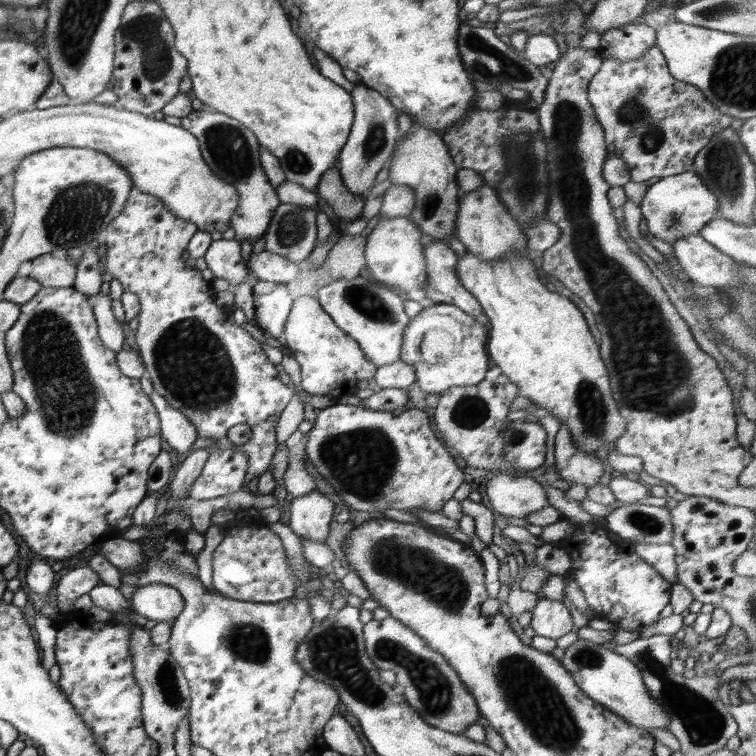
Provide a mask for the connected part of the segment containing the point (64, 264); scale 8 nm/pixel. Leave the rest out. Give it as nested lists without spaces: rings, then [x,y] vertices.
[[[44,253],[31,260],[32,270],[28,278],[38,280],[42,287],[72,287],[77,274],[77,266],[69,258],[61,260],[52,253]]]

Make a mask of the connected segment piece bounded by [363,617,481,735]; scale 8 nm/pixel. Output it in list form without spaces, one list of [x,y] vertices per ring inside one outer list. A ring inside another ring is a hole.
[[[394,617],[380,621],[371,619],[363,626],[363,636],[366,652],[374,666],[396,673],[396,683],[404,688],[403,696],[407,704],[416,710],[426,724],[462,735],[468,726],[479,722],[481,713],[477,703],[458,673],[442,653],[426,645],[426,641],[406,624]]]

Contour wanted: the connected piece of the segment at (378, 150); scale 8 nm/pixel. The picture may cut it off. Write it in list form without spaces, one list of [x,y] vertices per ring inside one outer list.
[[[362,83],[349,89],[353,100],[354,116],[349,137],[338,158],[339,172],[344,185],[356,193],[365,195],[366,189],[371,190],[376,182],[376,175],[391,158],[398,137],[398,109],[380,91],[367,87]]]

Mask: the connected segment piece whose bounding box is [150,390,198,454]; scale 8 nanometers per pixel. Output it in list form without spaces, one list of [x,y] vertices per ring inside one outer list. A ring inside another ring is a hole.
[[[152,390],[150,398],[160,421],[160,434],[178,454],[191,451],[198,440],[198,429],[180,411],[172,408],[163,396]]]

